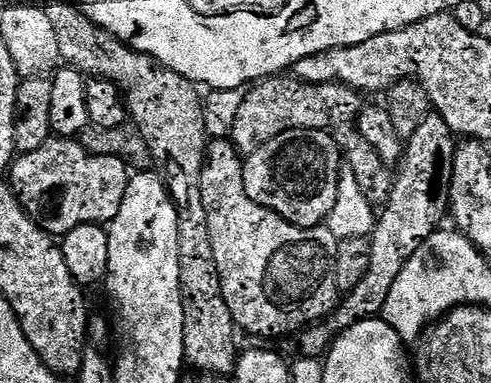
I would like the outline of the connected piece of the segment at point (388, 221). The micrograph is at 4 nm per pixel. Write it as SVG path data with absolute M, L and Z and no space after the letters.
M430 112L404 147L405 157L397 166L392 196L384 205L369 240L372 250L369 268L361 283L340 301L325 322L312 325L300 335L300 353L306 359L320 359L342 331L361 320L374 319L384 311L391 288L403 266L421 249L425 240L442 227L441 222L450 213L449 190L454 176L454 156L459 147L456 134L442 116Z

